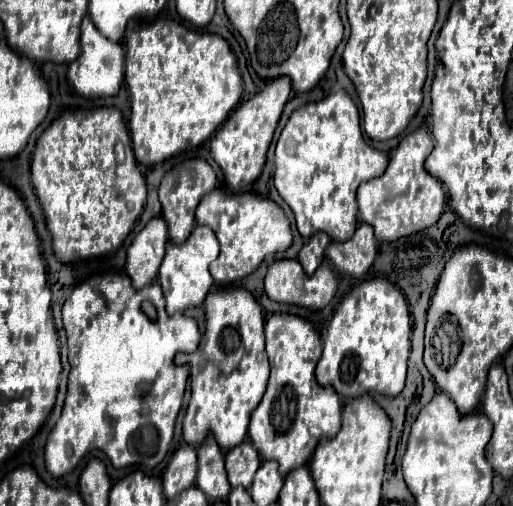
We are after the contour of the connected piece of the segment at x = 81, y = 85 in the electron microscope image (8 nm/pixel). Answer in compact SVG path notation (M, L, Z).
M85 16L81 24L81 56L71 62L67 78L69 84L87 98L97 98L97 96L115 96L121 88L125 74L125 52L119 42L113 42L105 38L99 28L91 22L89 16Z

